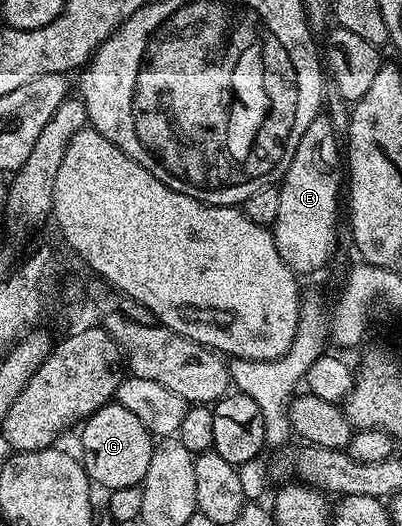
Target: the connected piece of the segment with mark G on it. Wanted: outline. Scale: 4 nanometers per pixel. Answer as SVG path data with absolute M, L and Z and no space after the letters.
M116 402L105 404L87 416L81 428L82 469L97 487L99 484L103 490L109 490L120 486L141 485L148 471L148 462L151 461L156 440L132 410L124 410L124 406Z

